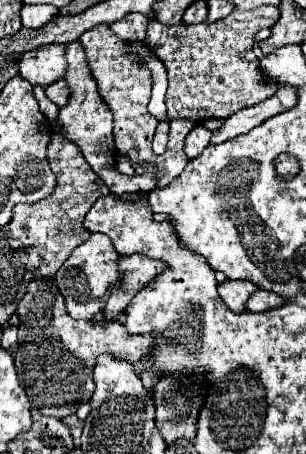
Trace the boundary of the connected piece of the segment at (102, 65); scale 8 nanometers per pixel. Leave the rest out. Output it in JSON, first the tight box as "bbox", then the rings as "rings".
{"bbox":[78,25,194,189],"rings":[[[108,25],[92,27],[84,35],[80,35],[78,41],[86,51],[86,61],[92,71],[92,77],[98,83],[98,91],[114,113],[114,143],[117,152],[128,157],[130,161],[142,165],[146,173],[154,177],[159,176],[157,177],[157,189],[166,187],[180,175],[188,163],[188,157],[184,153],[184,139],[188,131],[194,127],[194,123],[186,123],[182,119],[172,121],[170,135],[168,135],[168,147],[164,154],[156,155],[152,151],[152,135],[156,131],[158,121],[146,111],[146,105],[150,101],[150,87],[152,87],[150,71],[144,69],[134,57],[130,57],[128,51],[122,51],[124,41],[118,39],[118,35],[114,35]]]}

